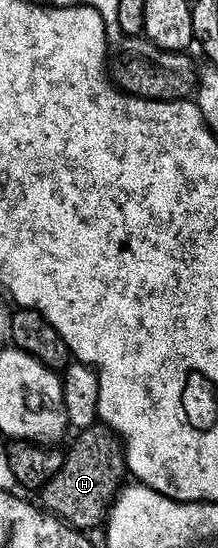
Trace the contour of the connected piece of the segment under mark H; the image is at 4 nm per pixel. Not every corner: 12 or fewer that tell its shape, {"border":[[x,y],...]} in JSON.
{"border":[[105,424],[73,435],[41,509],[101,527],[127,477]]}

